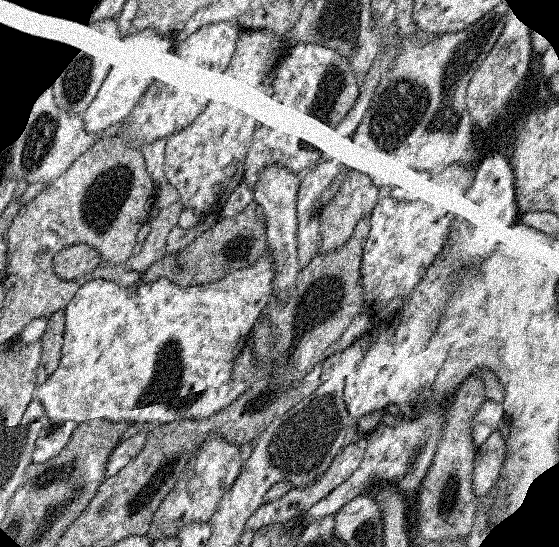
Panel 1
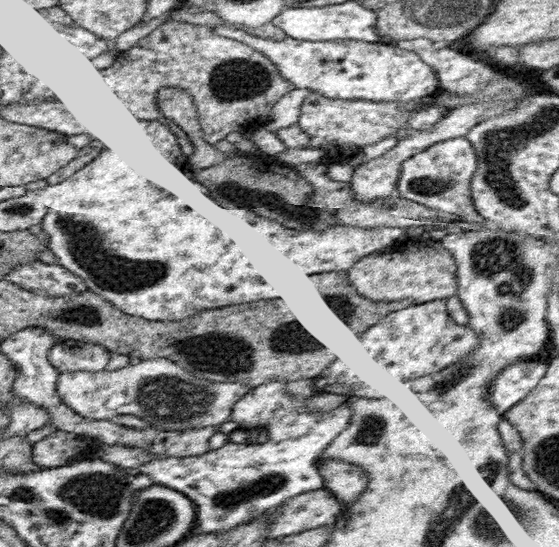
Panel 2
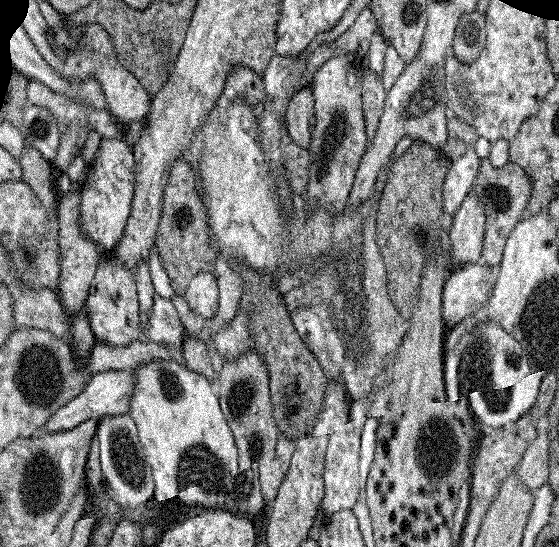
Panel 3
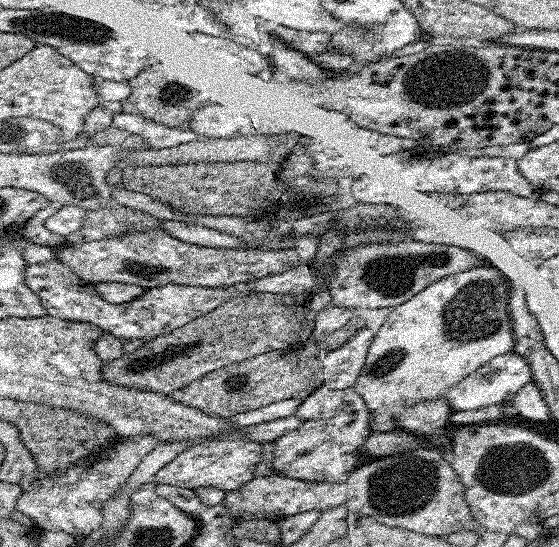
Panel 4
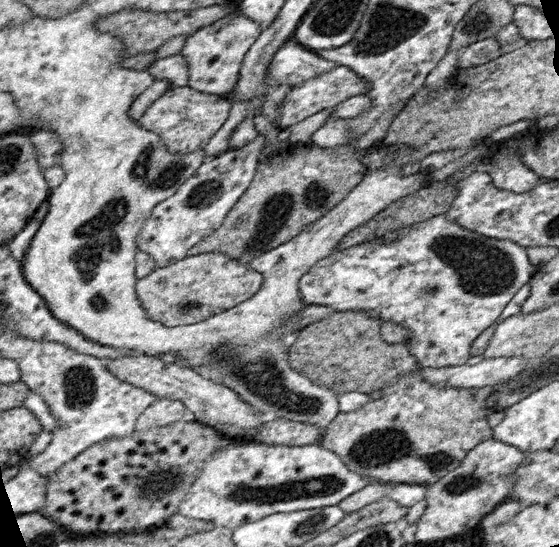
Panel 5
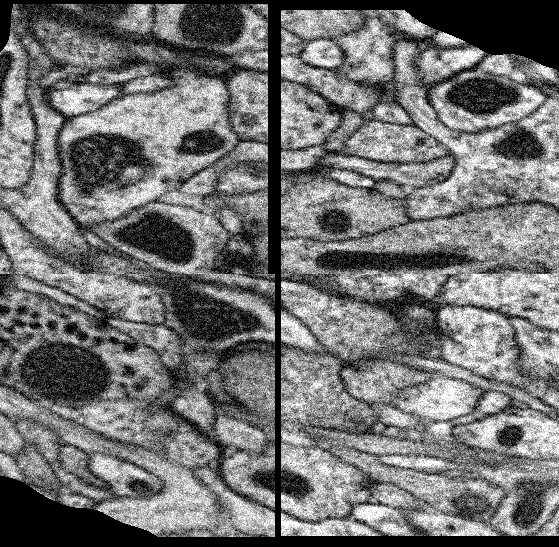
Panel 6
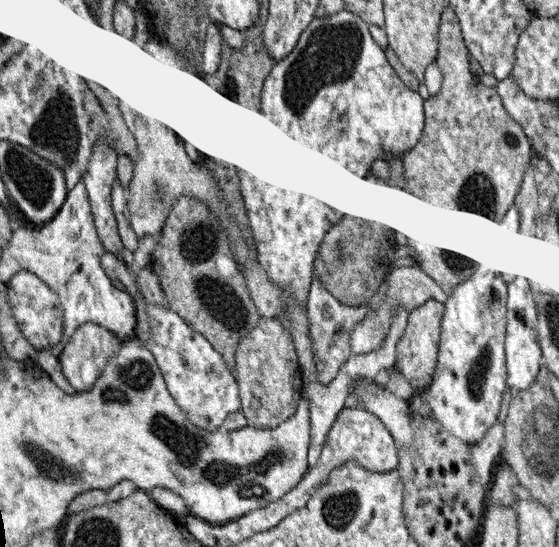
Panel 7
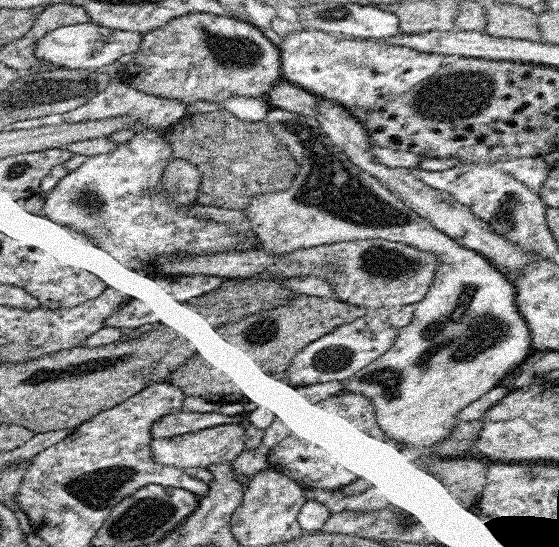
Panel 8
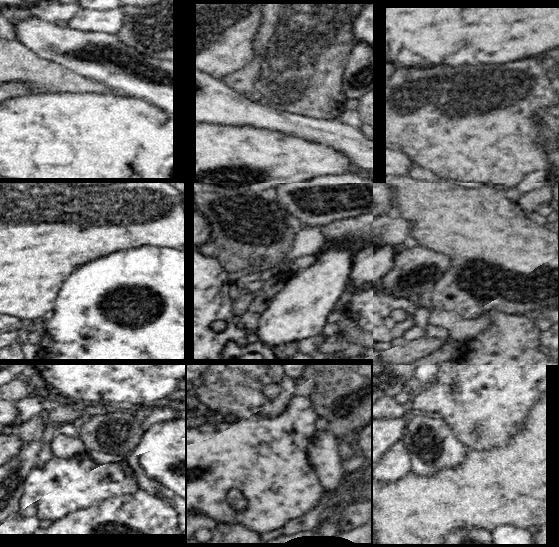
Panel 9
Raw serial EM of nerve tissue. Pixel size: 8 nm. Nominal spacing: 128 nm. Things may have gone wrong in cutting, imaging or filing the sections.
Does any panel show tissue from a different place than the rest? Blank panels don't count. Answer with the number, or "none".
9

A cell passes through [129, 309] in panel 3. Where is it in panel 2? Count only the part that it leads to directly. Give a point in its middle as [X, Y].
[347, 481]

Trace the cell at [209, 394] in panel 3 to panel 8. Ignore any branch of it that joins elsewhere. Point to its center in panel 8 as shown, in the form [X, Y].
[468, 334]

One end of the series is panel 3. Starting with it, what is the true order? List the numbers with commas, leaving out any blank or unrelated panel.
3, 4, 6, 8, 5, 7, 2, 1

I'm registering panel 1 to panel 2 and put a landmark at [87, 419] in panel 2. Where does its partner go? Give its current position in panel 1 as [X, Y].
[256, 516]

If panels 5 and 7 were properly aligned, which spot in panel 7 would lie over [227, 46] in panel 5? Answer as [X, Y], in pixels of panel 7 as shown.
[33, 296]

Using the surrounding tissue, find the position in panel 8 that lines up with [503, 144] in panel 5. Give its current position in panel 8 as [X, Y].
[25, 343]

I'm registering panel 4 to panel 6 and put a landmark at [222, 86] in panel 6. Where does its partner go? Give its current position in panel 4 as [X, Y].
[376, 434]

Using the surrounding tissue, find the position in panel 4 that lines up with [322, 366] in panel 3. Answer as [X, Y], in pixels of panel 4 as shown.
[354, 204]

